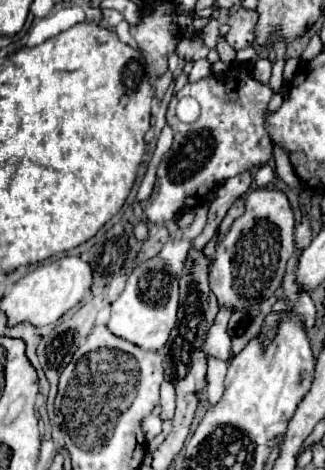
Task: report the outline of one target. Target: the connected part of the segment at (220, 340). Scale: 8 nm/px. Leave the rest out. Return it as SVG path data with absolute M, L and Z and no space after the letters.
M220 309L216 315L216 321L210 329L210 335L204 343L204 353L206 357L218 357L222 361L230 359L230 337L228 337L228 319L230 319L232 311L230 309Z

